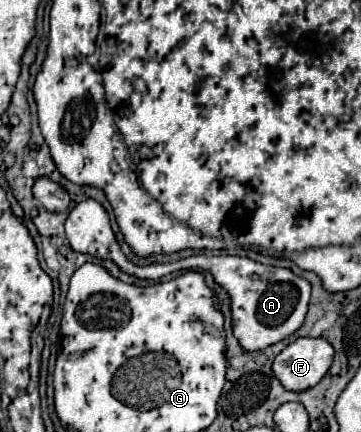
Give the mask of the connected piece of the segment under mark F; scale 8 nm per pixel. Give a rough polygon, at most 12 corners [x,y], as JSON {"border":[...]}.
{"border":[[297,338],[271,368],[287,390],[303,392],[327,374],[333,346]]}

